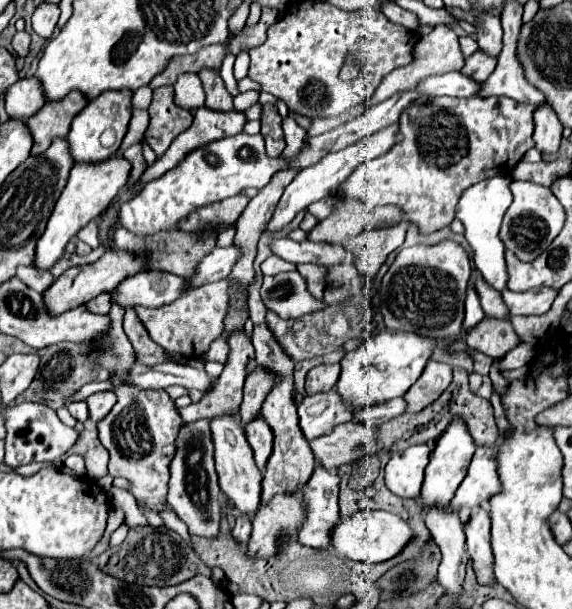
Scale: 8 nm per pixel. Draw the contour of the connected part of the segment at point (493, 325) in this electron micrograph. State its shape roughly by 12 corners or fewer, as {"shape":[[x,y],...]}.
{"shape":[[483,317],[465,343],[501,359],[519,343],[511,321]]}

